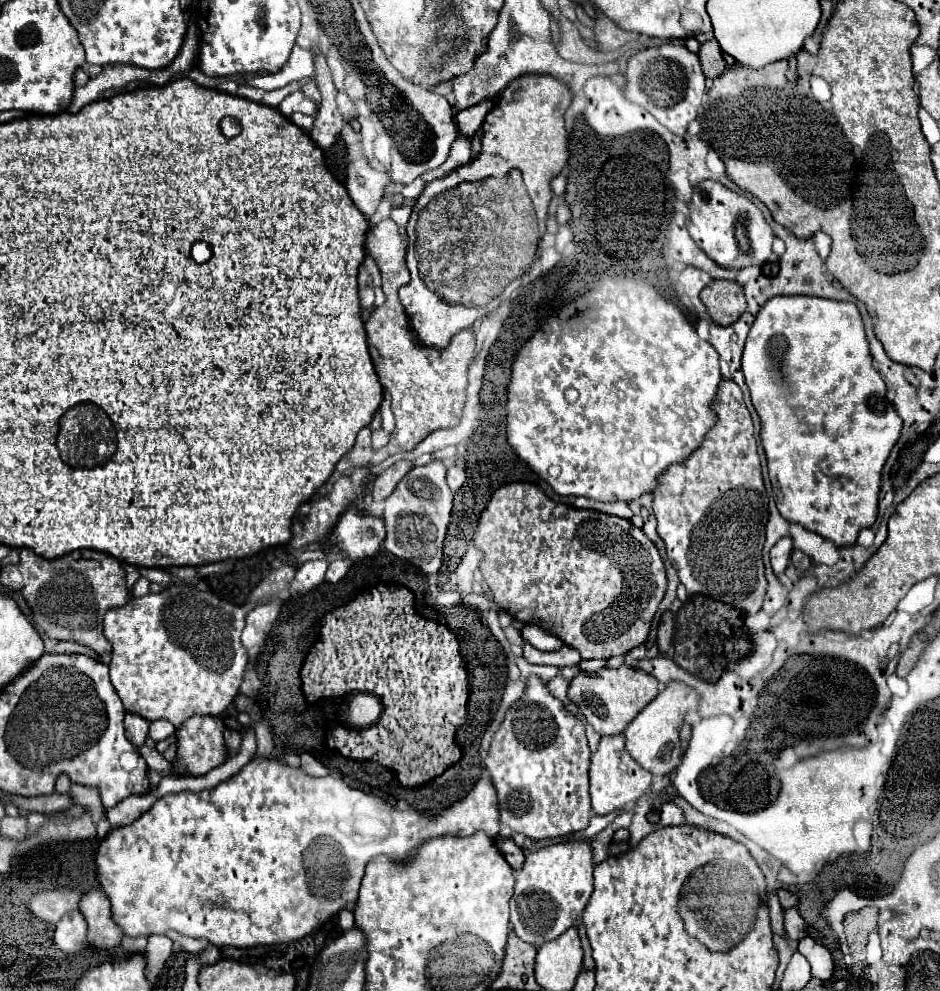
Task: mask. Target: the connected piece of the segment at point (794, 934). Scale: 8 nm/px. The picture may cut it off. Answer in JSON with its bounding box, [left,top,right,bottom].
[785,909,805,941]

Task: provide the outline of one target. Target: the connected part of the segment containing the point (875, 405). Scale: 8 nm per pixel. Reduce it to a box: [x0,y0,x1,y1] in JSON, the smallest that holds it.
[743,295,903,547]

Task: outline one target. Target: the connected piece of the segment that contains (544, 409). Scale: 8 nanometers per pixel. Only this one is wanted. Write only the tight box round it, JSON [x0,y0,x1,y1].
[507,273,723,503]

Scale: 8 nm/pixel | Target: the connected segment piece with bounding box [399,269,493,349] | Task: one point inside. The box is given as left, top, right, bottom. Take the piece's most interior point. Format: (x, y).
(430, 324)

